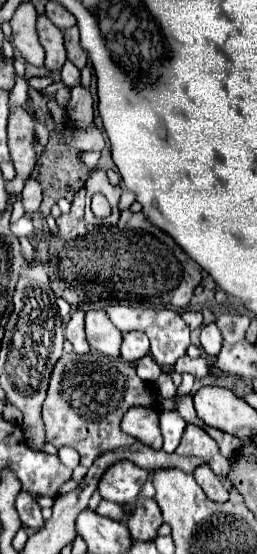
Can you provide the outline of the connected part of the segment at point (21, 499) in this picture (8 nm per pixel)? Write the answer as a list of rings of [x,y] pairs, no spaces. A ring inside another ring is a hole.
[[[19,492],[17,496],[17,512],[21,518],[21,524],[29,530],[39,530],[43,526],[43,518],[41,518],[41,508],[39,504],[27,494],[27,492]]]

